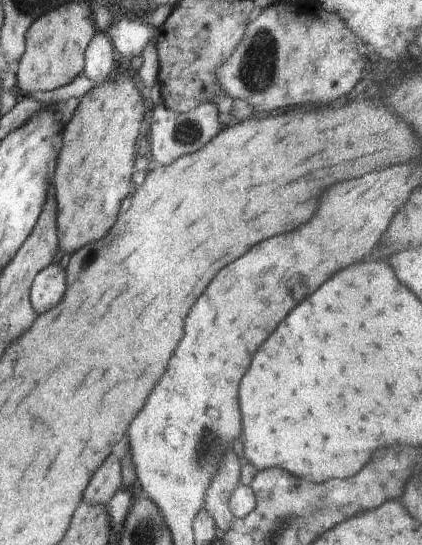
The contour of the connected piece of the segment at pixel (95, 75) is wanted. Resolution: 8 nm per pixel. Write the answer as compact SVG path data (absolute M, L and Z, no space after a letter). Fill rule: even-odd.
M98 30L93 35L84 54L83 74L96 86L101 86L111 78L115 66L115 46L107 30Z

